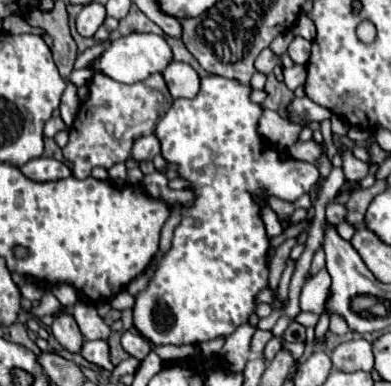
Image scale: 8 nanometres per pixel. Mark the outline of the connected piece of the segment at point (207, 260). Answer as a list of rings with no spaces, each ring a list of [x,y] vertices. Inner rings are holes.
[[[210,75],[210,77],[204,77],[202,79],[202,87],[200,87],[200,93],[198,97],[194,99],[176,99],[170,107],[170,111],[160,119],[158,127],[156,127],[156,137],[160,139],[162,143],[162,155],[166,161],[170,163],[178,163],[180,169],[180,177],[188,179],[192,185],[194,185],[194,191],[196,191],[196,203],[194,207],[190,209],[182,209],[182,221],[180,225],[176,227],[174,231],[174,241],[172,241],[172,247],[170,251],[166,253],[166,257],[160,261],[160,267],[158,271],[154,273],[154,277],[150,279],[146,291],[138,293],[136,295],[136,305],[134,305],[134,325],[136,329],[148,337],[154,345],[188,345],[188,343],[202,343],[202,341],[208,341],[208,339],[214,339],[214,337],[220,337],[220,335],[230,335],[234,333],[240,325],[244,325],[248,321],[248,315],[256,309],[254,305],[254,295],[262,289],[268,287],[268,267],[266,267],[266,251],[268,251],[268,237],[266,237],[266,231],[264,231],[264,223],[258,215],[258,207],[256,203],[250,199],[252,193],[258,193],[262,195],[264,191],[270,193],[270,195],[276,195],[280,199],[286,199],[286,201],[294,201],[298,199],[300,195],[308,193],[310,187],[318,181],[318,167],[312,165],[312,163],[306,163],[306,161],[294,161],[288,153],[282,153],[278,149],[274,149],[272,145],[266,145],[264,139],[256,133],[256,123],[258,123],[258,117],[260,117],[262,109],[260,105],[252,103],[250,101],[250,87],[248,85],[240,85],[240,83],[234,83],[232,79],[222,79],[218,75]]]

